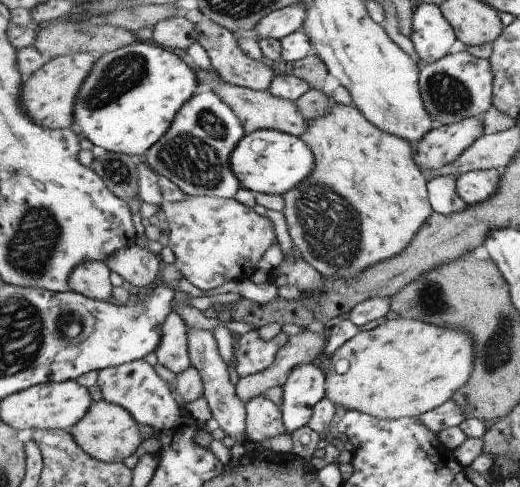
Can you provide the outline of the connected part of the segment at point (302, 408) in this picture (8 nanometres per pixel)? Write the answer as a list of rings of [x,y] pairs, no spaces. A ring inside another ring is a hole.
[[[316,362],[297,366],[291,373],[290,379],[282,387],[284,388],[284,405],[281,407],[283,422],[286,433],[293,438],[293,435],[310,423],[313,416],[313,409],[318,402],[327,396],[327,376],[325,363]]]

